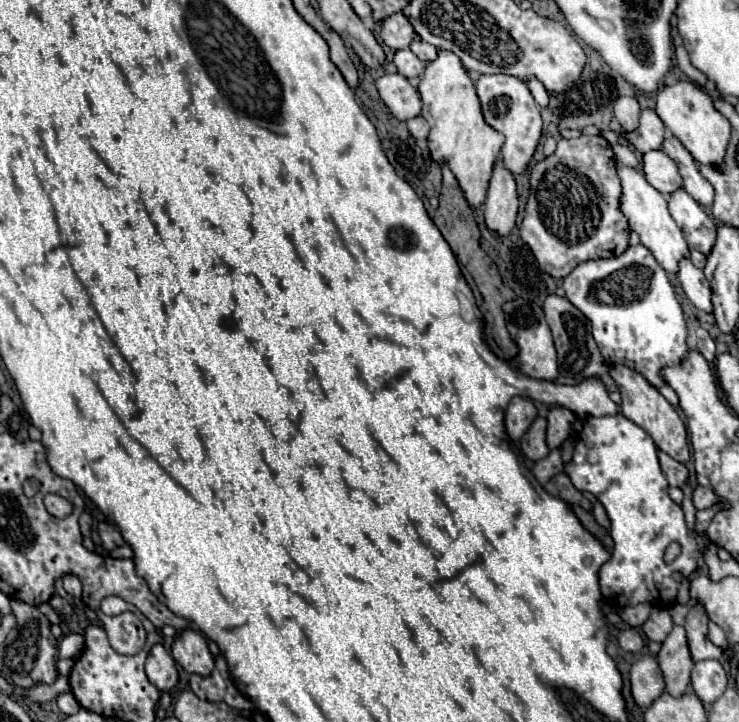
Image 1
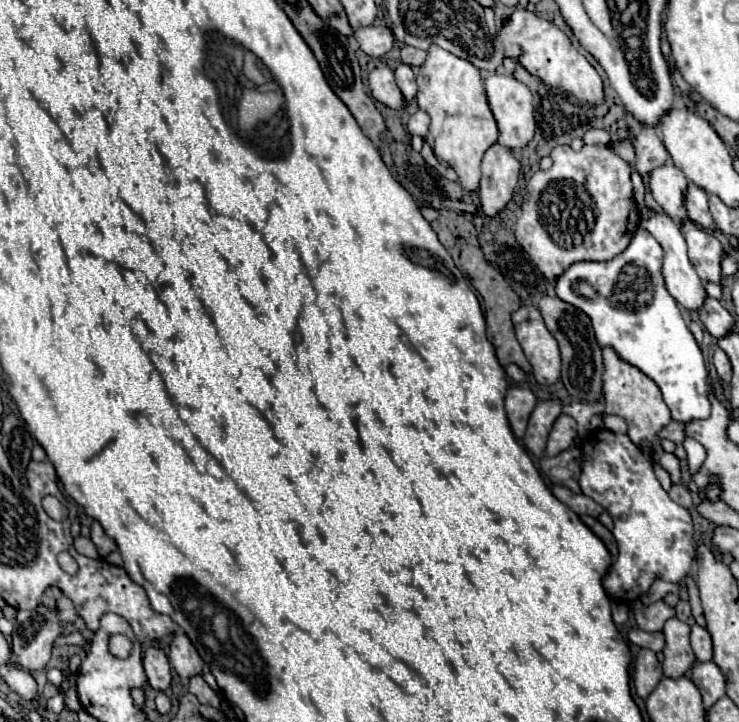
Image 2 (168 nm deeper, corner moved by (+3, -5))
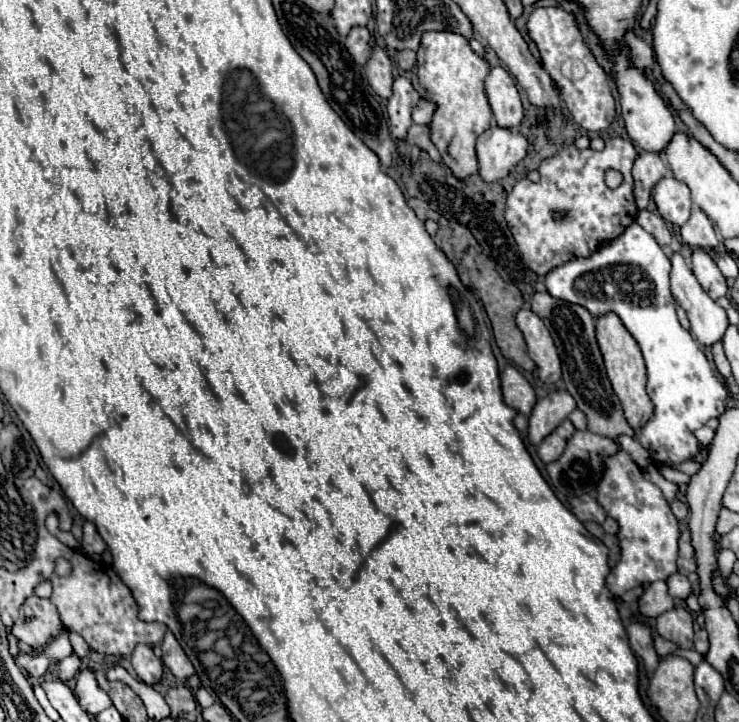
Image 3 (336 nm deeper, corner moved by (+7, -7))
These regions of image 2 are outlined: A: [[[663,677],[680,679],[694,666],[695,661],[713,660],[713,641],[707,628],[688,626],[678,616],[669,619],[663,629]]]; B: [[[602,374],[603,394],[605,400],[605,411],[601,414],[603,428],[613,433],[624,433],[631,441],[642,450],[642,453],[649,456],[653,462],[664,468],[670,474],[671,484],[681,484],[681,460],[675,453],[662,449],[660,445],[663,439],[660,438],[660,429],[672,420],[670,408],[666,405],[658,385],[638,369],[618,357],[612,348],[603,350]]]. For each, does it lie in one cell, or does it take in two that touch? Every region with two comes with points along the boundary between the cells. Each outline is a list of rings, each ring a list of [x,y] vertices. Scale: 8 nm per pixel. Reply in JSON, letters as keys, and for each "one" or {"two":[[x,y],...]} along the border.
{"A":{"two":[[691,627],[688,640],[696,660]]},"B":{"two":[[603,413],[618,414],[625,421],[627,433]]}}

